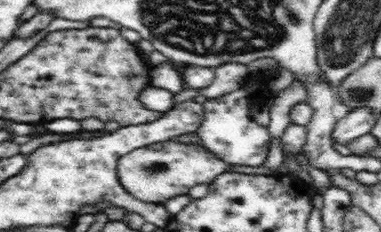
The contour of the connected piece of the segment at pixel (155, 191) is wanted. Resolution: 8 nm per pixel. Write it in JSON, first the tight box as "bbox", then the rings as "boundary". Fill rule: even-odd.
{"bbox":[117,139,230,204],"boundary":[[[178,139],[142,146],[119,159],[117,173],[121,185],[141,202],[163,204],[169,197],[185,195],[195,185],[210,184],[230,165],[216,158],[203,145],[181,143]]]}

